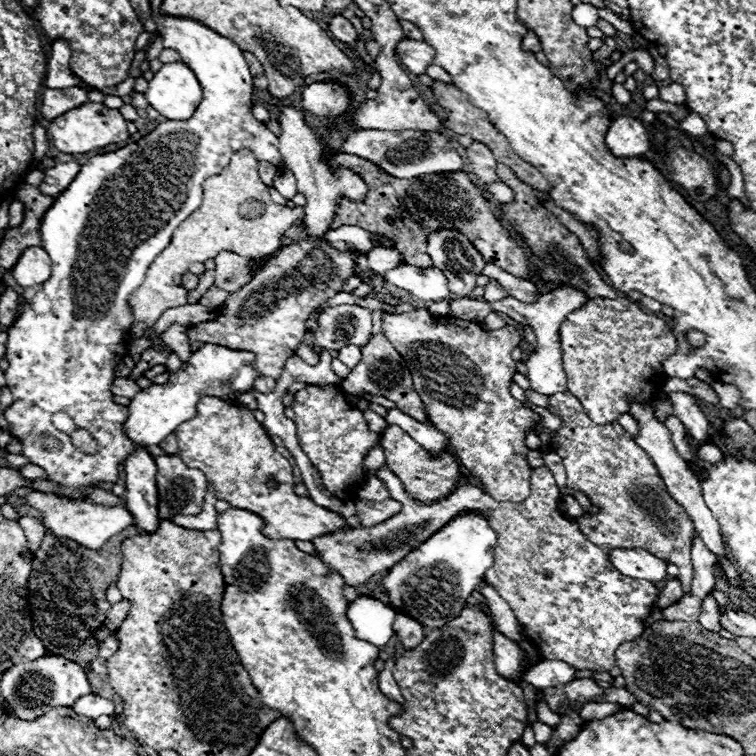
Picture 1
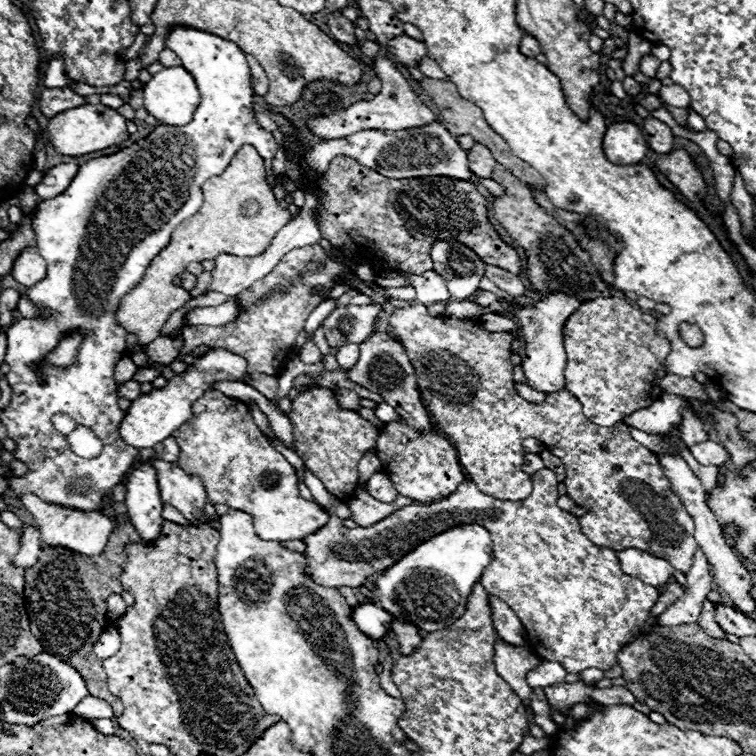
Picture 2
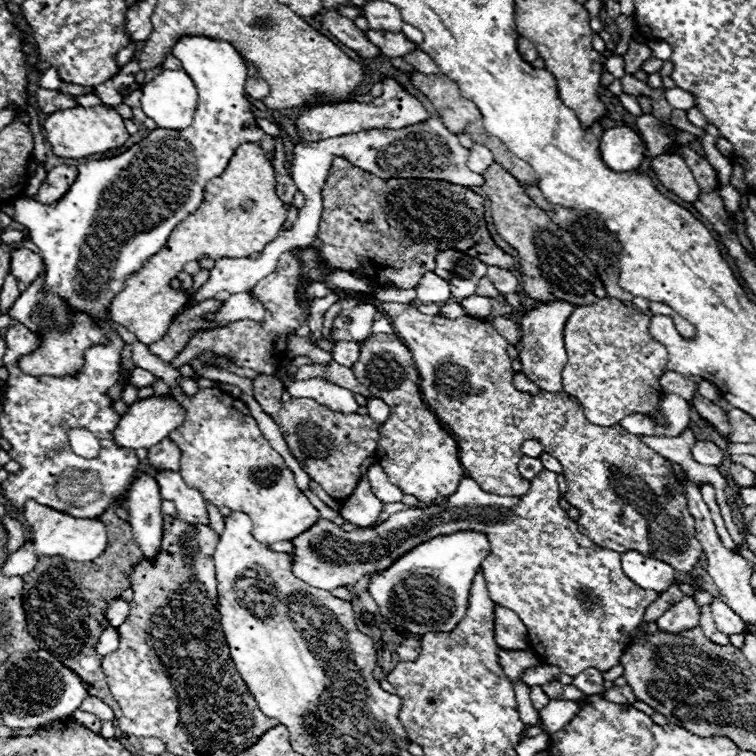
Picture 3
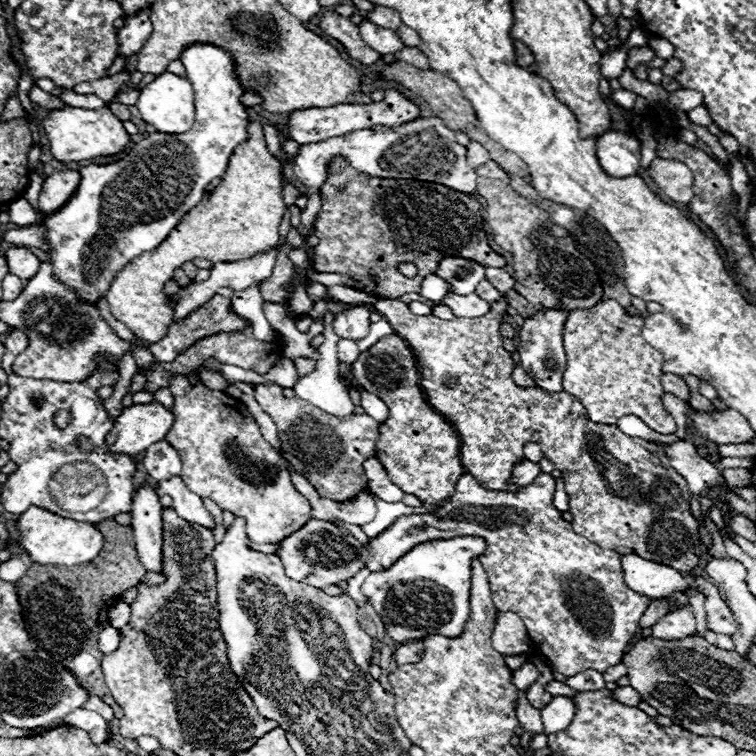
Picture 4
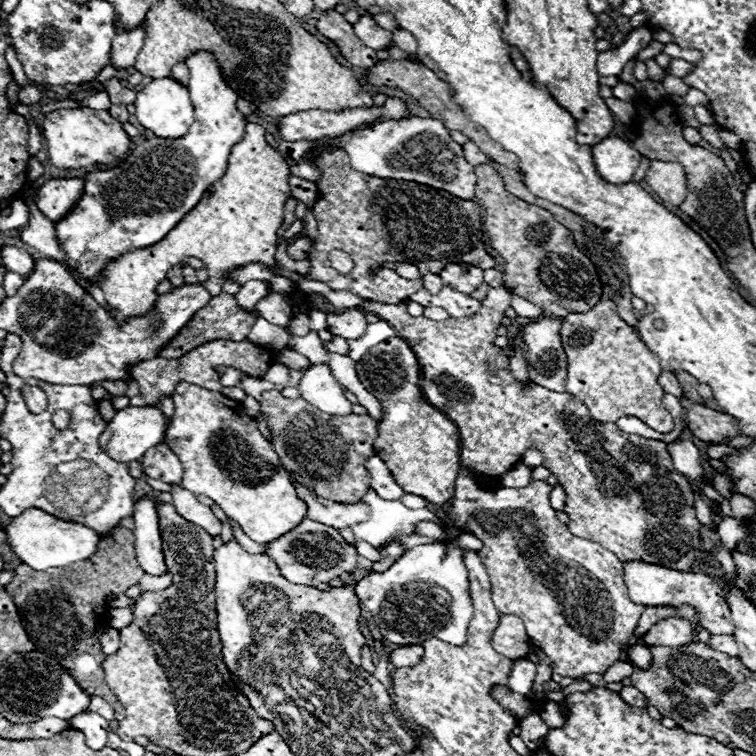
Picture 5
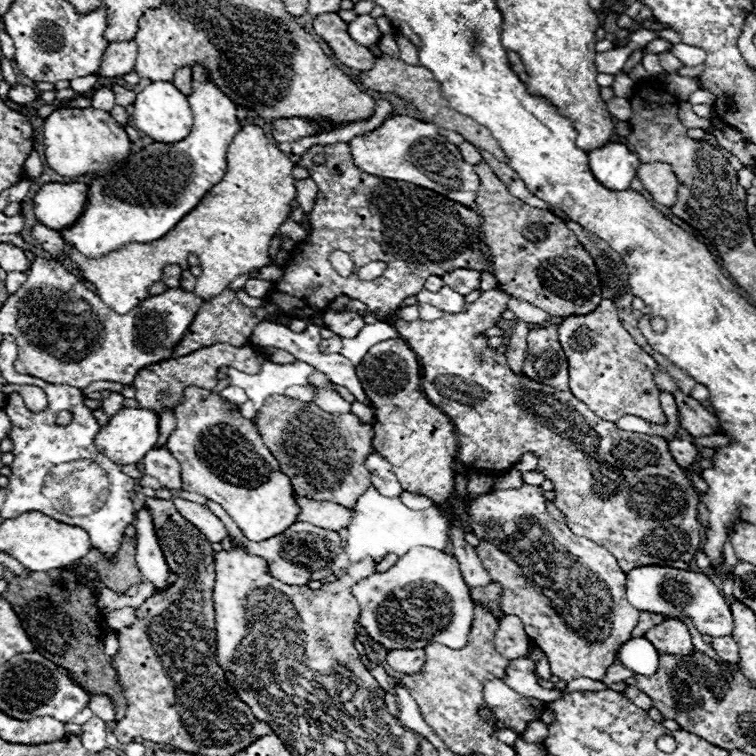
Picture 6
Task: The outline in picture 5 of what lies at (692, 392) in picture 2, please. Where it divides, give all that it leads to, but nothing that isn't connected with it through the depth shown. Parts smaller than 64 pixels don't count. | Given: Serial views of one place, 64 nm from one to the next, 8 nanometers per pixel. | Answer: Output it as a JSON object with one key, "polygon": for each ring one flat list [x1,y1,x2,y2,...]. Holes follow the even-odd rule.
{"polygon":[[660,372,660,376,658,376,658,384,662,386,662,390,664,392,668,392,668,394,674,394,674,396,682,396,682,386,680,386,680,382,676,380,676,376,672,374,672,372]]}

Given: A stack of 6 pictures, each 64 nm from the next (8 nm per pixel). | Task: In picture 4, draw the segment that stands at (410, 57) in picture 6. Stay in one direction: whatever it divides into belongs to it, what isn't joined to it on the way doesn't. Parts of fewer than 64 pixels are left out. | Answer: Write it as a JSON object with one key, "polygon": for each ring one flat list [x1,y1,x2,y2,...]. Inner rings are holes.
{"polygon":[[400,26,400,32,396,32,396,34,400,36,402,44,404,44,404,46,408,46,408,48,412,48,412,46,418,46,418,44,420,44,420,36,418,36,412,28,408,28,408,26]]}

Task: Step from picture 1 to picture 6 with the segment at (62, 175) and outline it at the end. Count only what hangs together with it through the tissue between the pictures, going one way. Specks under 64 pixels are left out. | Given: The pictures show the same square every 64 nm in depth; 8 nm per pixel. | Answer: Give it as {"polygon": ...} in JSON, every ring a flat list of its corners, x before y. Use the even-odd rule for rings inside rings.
{"polygon":[[44,184,34,196,34,216,40,224,62,232,82,216,86,208,86,198,86,184]]}

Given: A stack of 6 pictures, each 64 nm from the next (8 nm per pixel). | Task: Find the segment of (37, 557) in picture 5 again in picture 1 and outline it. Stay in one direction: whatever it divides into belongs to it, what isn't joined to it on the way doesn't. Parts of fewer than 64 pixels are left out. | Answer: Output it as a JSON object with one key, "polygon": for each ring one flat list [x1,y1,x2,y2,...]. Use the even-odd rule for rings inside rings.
{"polygon":[[30,492,26,498,26,504,36,508,40,512,40,522,46,528,46,532,52,532,58,538,72,540,88,550,100,550,114,534,122,532,126,526,134,524,132,514,126,510,126,506,116,506,116,508,106,508,94,502,80,502,80,500,66,500,58,498,54,494,44,494,44,492]]}

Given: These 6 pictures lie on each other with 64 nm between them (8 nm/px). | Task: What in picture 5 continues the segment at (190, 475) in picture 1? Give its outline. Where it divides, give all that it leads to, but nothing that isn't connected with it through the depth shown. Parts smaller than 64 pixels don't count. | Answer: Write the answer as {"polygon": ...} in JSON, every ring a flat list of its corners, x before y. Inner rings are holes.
{"polygon":[[172,486,172,496,174,496,172,504,182,518,204,528,212,538,220,536,222,522,212,514,212,510,208,506,202,506,192,492,184,490,182,486]]}

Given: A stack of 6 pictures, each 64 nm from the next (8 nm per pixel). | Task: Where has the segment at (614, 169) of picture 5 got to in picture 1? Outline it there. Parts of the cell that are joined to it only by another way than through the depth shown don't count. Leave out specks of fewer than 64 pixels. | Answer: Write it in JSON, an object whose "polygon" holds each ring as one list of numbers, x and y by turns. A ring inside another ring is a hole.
{"polygon":[[622,116,610,124,606,132,606,146,614,156,640,158,650,148,648,130,640,120]]}

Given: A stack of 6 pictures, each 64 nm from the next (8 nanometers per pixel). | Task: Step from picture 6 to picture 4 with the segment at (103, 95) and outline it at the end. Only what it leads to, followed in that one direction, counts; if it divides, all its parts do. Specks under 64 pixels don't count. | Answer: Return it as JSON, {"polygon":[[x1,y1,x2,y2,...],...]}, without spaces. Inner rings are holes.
{"polygon":[[64,88,60,94,58,94,62,100,66,100,68,106,74,106,74,108,88,108,88,110,96,110,96,108,104,108,108,106,102,98,94,96,94,94,76,94,68,88]]}

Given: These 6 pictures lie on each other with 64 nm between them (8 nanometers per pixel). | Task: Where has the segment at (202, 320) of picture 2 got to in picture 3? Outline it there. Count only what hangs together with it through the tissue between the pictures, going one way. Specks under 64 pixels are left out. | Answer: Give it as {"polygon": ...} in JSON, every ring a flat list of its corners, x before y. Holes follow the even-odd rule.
{"polygon":[[240,292,232,294,216,314,208,314,206,318,216,322,236,322,244,318,262,322,264,314,262,314,262,304,256,300,252,292]]}

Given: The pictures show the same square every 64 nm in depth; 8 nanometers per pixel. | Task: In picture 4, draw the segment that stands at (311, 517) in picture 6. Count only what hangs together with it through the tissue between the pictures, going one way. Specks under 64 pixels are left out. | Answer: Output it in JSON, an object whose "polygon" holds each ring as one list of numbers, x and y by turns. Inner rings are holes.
{"polygon":[[288,466,288,468,292,472,292,482,294,482,296,490,312,504,312,518,314,520,344,522,344,524,356,524,356,526,362,526,362,524,373,520,376,502,368,487,348,502,334,502,334,500,322,498,314,490,314,486,308,484,308,480,304,476,300,476,298,472,292,470,292,466]]}

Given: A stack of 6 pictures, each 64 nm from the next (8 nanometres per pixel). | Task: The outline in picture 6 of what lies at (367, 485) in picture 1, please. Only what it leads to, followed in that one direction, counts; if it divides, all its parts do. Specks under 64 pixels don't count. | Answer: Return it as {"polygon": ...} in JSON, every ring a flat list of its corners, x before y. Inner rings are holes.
{"polygon":[[372,450,366,456,366,468,370,472,370,484,378,492,384,492,384,496,400,496,402,494,402,488,392,472,392,466,378,452]]}

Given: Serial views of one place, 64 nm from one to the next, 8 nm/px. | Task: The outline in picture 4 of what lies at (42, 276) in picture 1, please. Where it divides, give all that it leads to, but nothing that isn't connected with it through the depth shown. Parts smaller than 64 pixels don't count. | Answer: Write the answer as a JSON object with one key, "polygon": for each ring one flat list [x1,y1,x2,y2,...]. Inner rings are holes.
{"polygon":[[12,246,4,252,6,256,6,264,8,264,8,270,16,276,20,276,22,280,30,280,36,272,38,272,38,266,40,266,40,260,28,250,28,248,18,248,18,246]]}

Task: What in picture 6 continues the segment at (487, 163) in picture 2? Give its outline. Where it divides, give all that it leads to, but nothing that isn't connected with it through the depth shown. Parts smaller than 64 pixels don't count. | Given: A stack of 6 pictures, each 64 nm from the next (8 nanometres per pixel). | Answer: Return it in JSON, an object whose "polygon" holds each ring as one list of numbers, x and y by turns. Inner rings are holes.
{"polygon":[[464,142,464,144,460,144,458,148,460,148,460,154,464,156,464,160,468,160,468,164,478,164,478,162,482,162,480,152,478,152,476,146,472,146,470,142]]}

